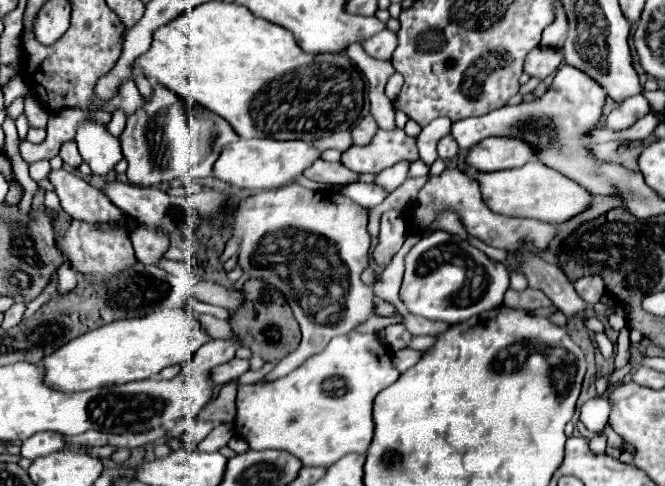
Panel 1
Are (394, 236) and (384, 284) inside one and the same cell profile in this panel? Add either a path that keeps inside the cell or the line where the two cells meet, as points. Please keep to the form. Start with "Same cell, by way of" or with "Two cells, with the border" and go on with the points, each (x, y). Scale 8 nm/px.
Two cells, with the border (385, 267), (391, 264), (393, 257), (401, 249), (407, 236), (413, 229)

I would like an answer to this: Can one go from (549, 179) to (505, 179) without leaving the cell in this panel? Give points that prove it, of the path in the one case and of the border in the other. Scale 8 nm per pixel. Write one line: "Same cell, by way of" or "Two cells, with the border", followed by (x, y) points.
Same cell, by way of (527, 174)

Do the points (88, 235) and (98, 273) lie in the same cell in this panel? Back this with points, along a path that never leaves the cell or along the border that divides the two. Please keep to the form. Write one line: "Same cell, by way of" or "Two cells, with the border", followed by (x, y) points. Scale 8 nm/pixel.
Same cell, by way of (88, 260)

